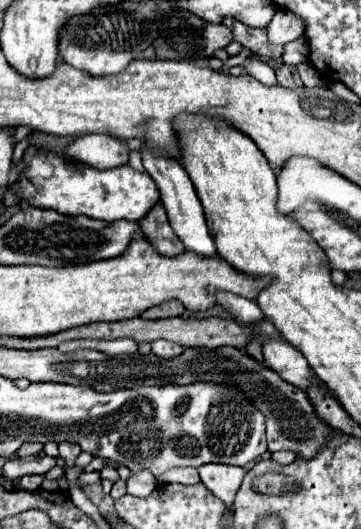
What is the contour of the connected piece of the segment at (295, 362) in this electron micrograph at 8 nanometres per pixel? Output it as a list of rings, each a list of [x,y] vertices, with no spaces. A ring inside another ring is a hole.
[[[262,339],[262,341],[264,341],[266,365],[294,387],[308,389],[314,371],[310,369],[304,355],[286,341],[274,341],[274,339]]]

